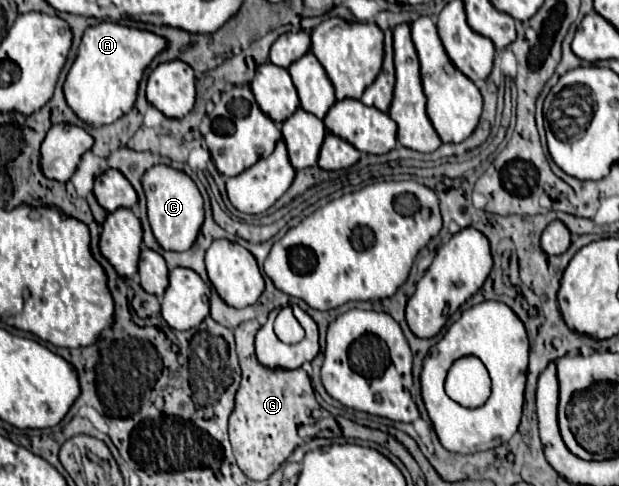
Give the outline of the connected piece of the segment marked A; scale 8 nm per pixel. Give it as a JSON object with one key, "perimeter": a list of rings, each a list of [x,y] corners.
{"perimeter":[[[104,21],[86,29],[78,57],[64,85],[64,95],[70,109],[84,123],[94,127],[114,123],[134,107],[138,83],[144,75],[144,69],[162,49],[166,49],[166,45],[168,41],[164,37],[158,37],[150,31],[124,27],[112,21]]]}

